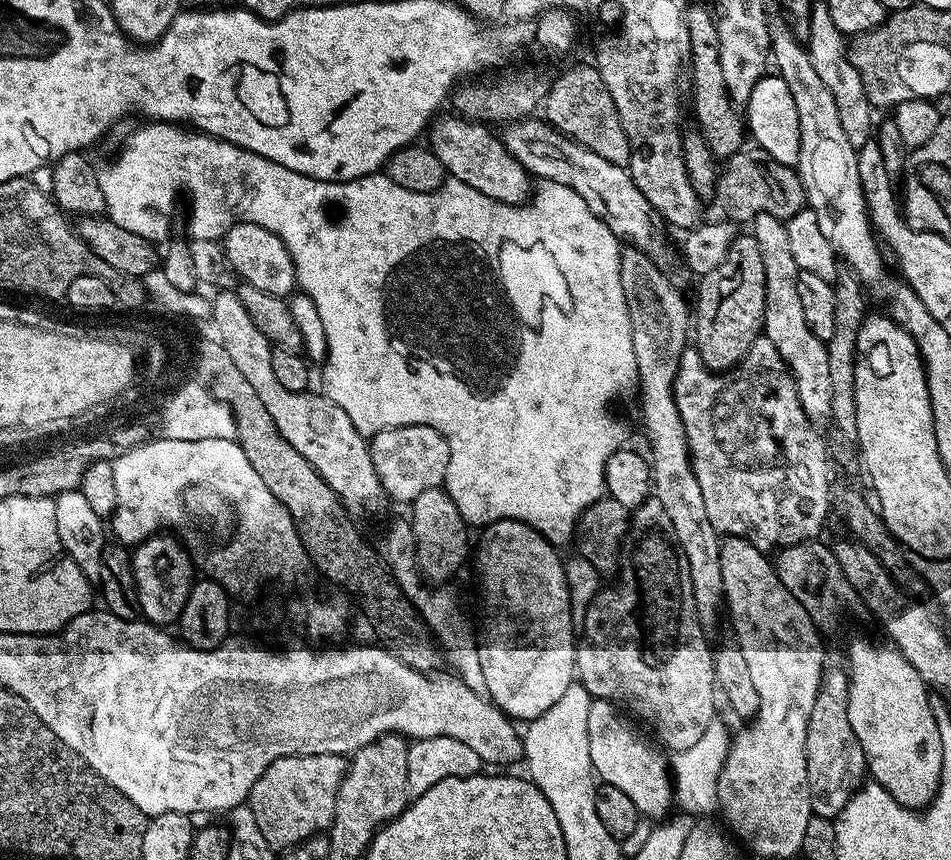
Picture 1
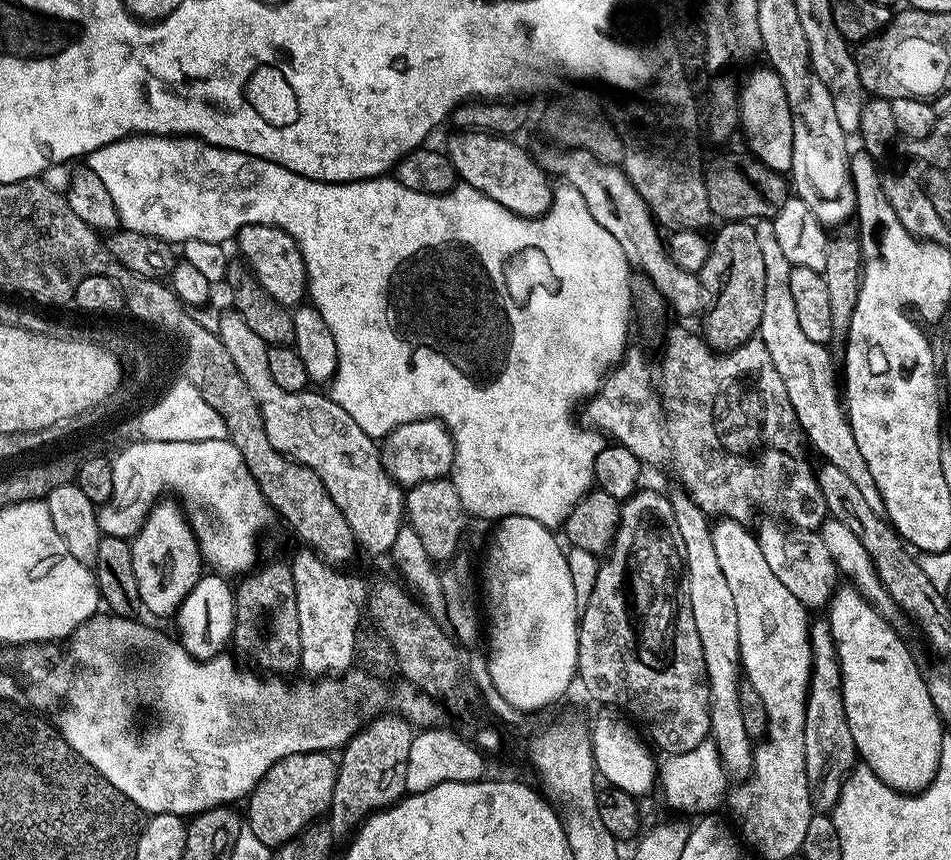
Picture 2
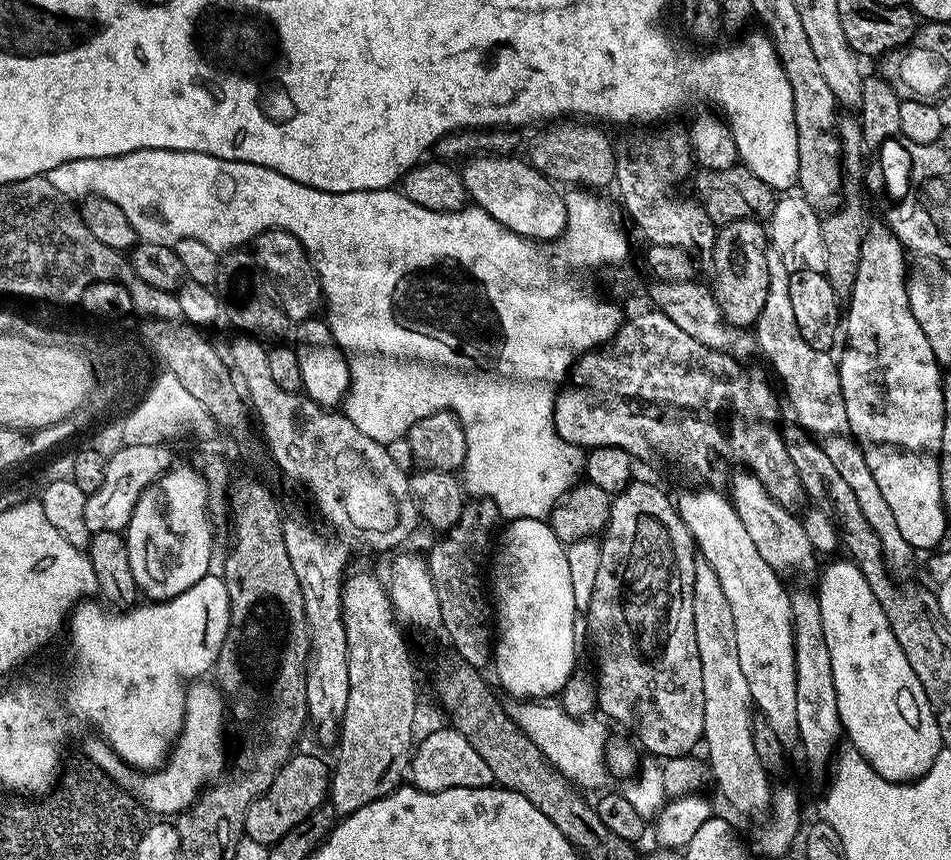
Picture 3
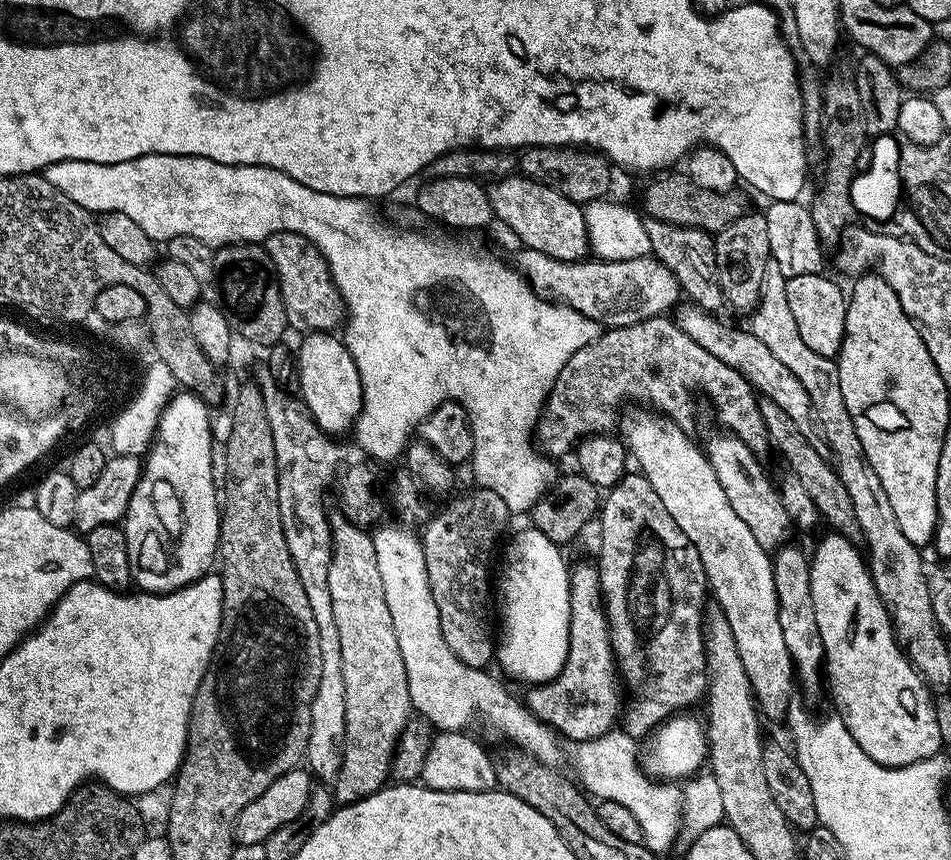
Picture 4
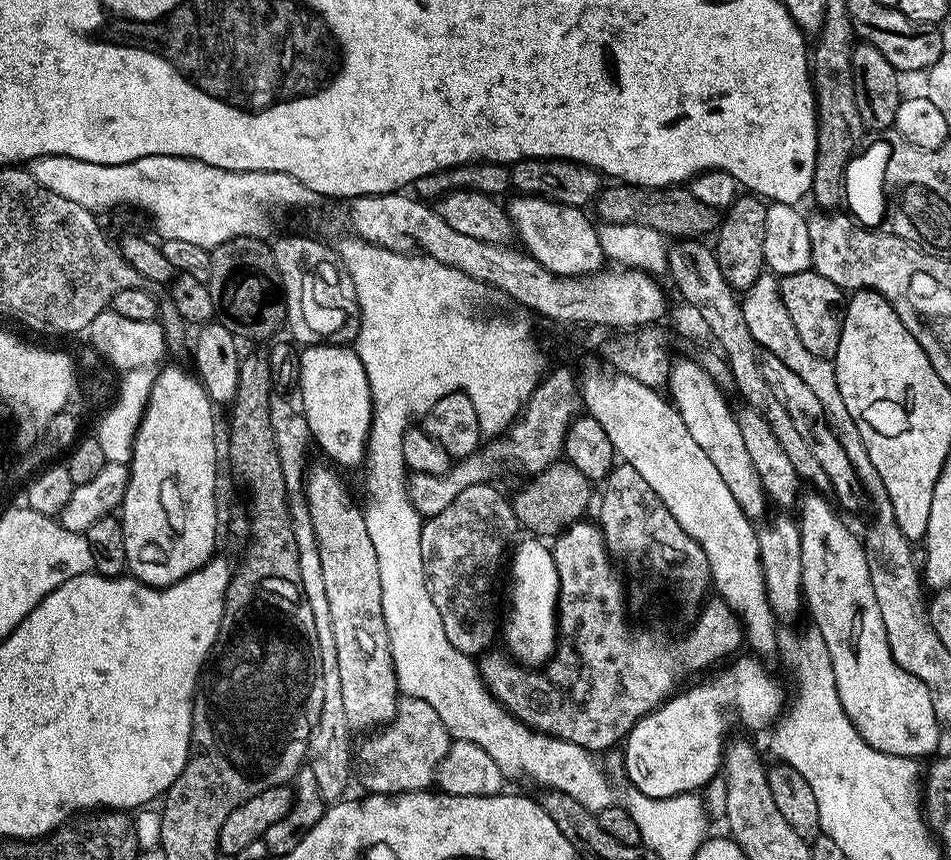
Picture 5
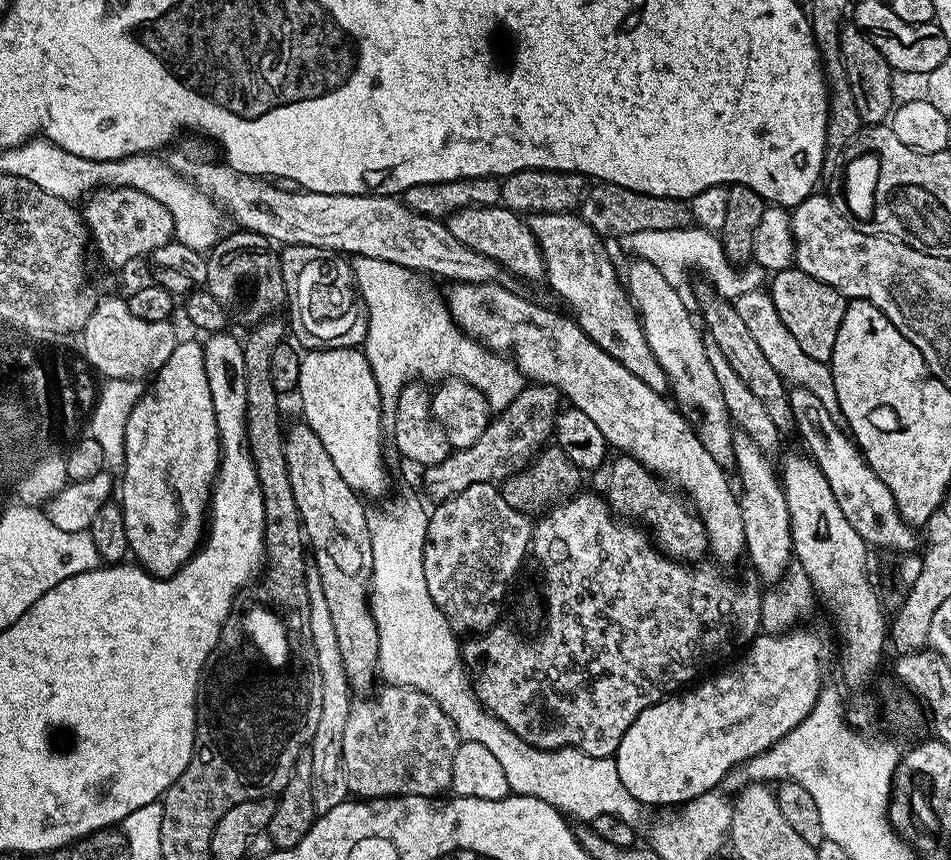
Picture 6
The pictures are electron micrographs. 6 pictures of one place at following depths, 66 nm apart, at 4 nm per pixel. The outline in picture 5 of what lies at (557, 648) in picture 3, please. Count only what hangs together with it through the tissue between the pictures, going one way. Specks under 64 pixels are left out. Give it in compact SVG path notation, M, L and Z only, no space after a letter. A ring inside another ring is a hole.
M524 538L524 540L515 545L511 553L512 558L512 593L508 596L508 621L503 621L502 638L506 645L506 651L509 656L518 664L525 666L543 666L552 658L558 643L558 605L560 603L560 575L558 566L554 566L552 557L552 548L549 547L543 539Z

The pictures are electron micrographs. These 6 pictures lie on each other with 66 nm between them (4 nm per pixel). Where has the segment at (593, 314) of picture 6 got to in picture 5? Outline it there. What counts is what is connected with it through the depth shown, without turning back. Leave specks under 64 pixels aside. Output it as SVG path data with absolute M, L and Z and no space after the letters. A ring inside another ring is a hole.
M513 195L512 201L507 201L508 217L512 220L515 235L520 236L523 251L536 259L546 270L558 276L580 277L598 272L605 267L606 257L602 242L599 241L597 225L592 225L593 217L584 213L583 207L574 204L559 204L556 200L549 200L547 196Z

